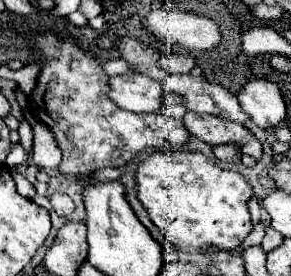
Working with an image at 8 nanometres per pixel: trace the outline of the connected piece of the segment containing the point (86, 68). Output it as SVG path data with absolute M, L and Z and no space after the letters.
M47 31L37 37L37 49L43 53L45 61L41 61L43 69L37 77L37 85L31 93L31 111L33 115L43 121L55 135L59 149L63 151L63 161L59 165L61 173L73 173L73 175L87 175L93 171L99 171L103 167L123 167L127 165L139 151L147 147L155 148L180 148L183 149L189 141L189 131L181 121L175 121L169 115L159 113L129 113L121 107L117 107L107 97L107 75L101 69L101 65L91 59L85 51L81 51L75 41L59 41L55 33Z

